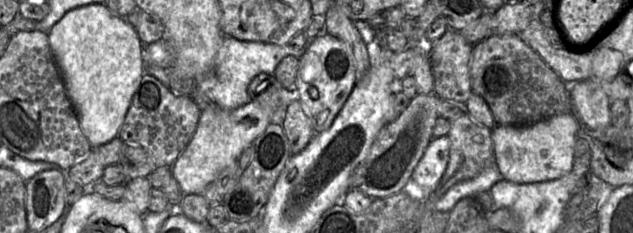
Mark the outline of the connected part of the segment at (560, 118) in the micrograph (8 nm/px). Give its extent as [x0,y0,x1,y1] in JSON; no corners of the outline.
[491,112,577,183]

